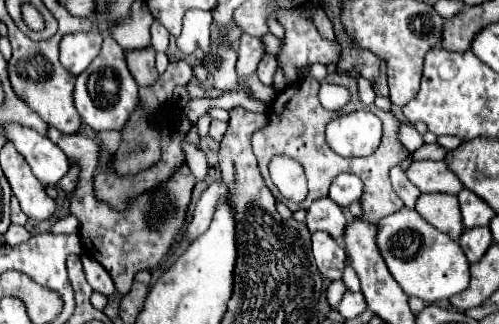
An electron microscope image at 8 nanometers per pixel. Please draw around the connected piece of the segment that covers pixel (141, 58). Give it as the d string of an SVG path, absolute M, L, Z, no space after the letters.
M141 49L141 51L127 51L127 65L131 75L141 87L149 87L157 81L159 73L155 69L155 51Z

